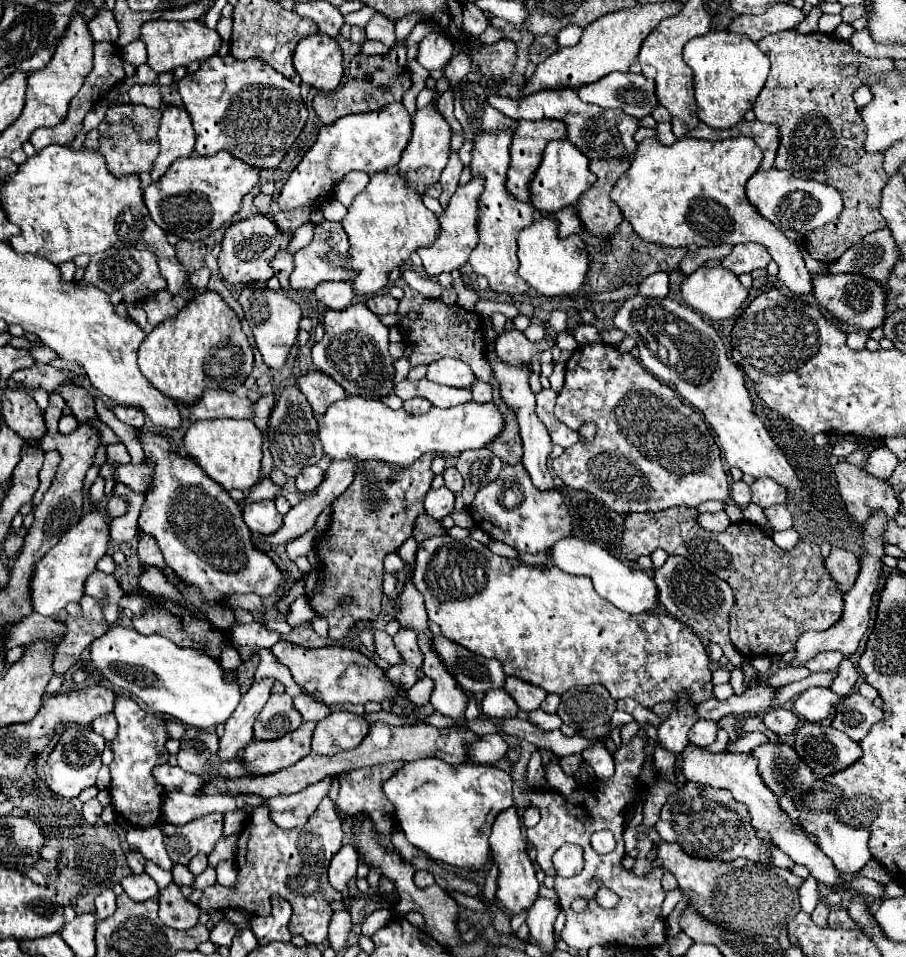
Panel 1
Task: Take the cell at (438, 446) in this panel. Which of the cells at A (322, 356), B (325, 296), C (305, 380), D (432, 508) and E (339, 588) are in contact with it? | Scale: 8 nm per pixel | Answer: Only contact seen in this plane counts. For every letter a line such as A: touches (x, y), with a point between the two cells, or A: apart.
A: touches (363, 396)
B: apart
C: touches (330, 405)
D: apart
E: touches (418, 458)

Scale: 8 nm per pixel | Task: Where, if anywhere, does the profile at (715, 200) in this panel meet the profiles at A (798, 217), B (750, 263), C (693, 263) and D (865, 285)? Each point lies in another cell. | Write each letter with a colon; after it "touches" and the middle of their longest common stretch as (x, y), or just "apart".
A: touches (762, 214)
B: touches (758, 244)
C: touches (711, 245)
D: touches (811, 284)

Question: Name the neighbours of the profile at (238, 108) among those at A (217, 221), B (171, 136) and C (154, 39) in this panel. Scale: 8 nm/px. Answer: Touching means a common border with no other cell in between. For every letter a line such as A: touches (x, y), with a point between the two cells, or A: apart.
A: touches (232, 154)
B: touches (192, 126)
C: touches (209, 58)

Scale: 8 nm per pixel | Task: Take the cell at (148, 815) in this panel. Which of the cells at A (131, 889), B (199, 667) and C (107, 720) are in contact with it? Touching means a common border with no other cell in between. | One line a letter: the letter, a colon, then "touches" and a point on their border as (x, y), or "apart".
A: apart
B: touches (142, 704)
C: touches (117, 725)

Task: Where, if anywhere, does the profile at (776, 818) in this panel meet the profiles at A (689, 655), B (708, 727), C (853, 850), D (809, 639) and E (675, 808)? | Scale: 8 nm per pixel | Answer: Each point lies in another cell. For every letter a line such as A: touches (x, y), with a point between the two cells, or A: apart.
A: apart
B: touches (695, 745)
C: touches (828, 858)
D: apart
E: touches (732, 796)

